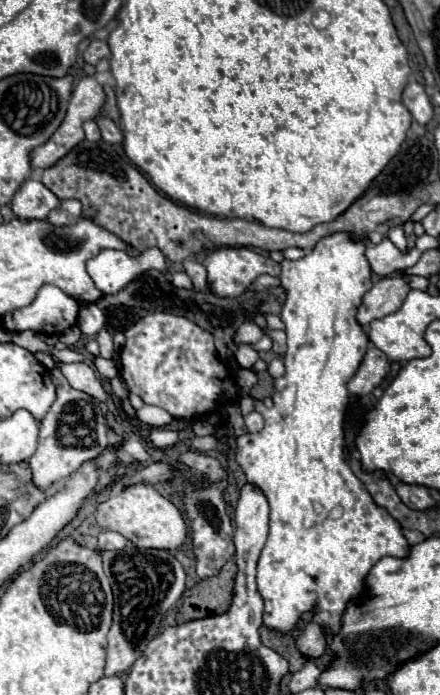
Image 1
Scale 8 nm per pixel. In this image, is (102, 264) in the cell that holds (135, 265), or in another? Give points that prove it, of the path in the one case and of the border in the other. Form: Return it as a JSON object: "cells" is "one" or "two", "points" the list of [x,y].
{"cells":"one","points":[[106,268]]}

